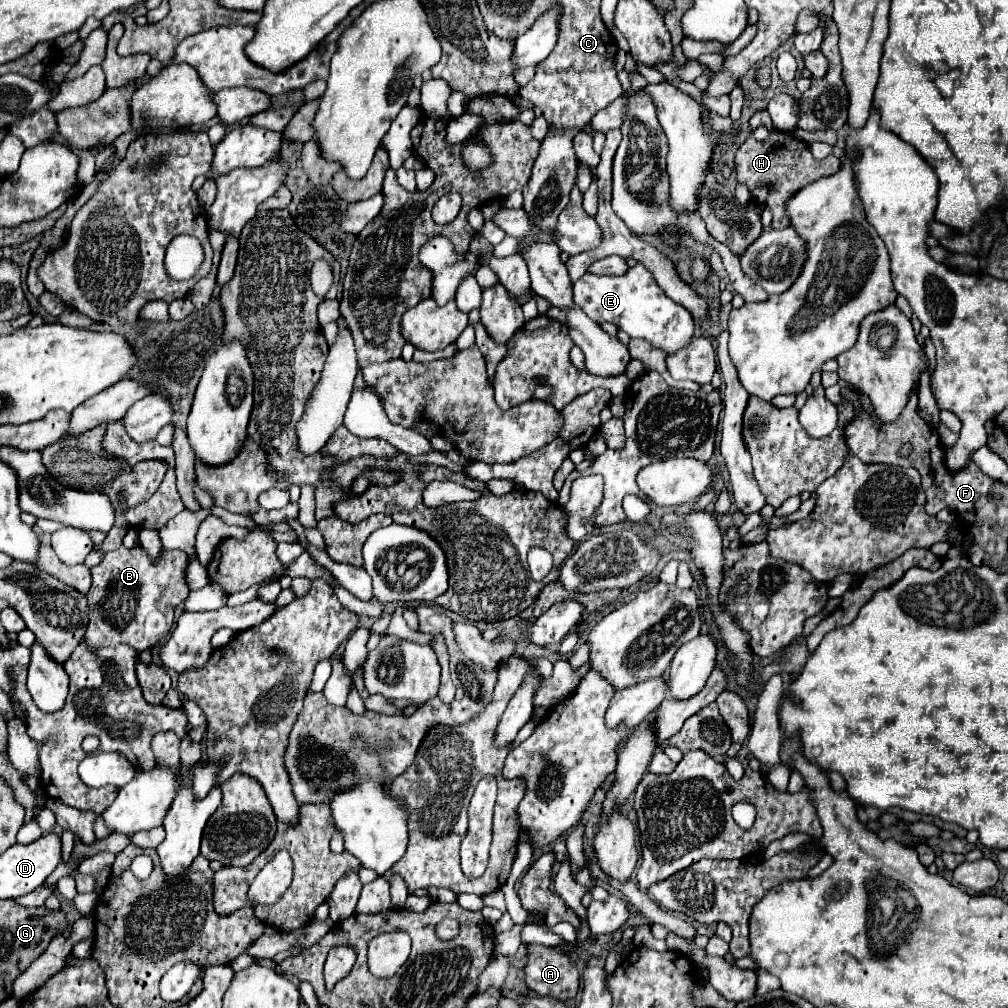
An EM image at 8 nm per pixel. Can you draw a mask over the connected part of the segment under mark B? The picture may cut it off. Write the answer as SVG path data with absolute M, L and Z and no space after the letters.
M120 546L108 552L104 560L92 568L92 586L88 592L90 622L86 630L86 646L98 650L114 644L128 644L134 650L148 650L164 642L170 628L174 606L188 596L188 586L182 576L186 568L186 554L180 550L164 550L158 564L152 564L142 546L126 550Z

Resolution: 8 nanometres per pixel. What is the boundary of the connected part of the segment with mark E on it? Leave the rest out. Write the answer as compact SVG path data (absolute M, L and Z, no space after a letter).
M642 264L628 268L622 276L584 274L576 284L578 284L578 306L598 324L612 322L628 336L646 338L656 348L662 348L666 354L684 348L694 338L692 314L684 306L672 302L662 292L662 288L658 288L656 280Z

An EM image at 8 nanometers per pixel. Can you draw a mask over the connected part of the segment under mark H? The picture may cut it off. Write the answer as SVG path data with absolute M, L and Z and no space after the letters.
M766 110L756 112L750 118L750 128L758 128L760 124L766 124L770 128L770 136L766 142L756 142L752 136L738 148L736 152L736 174L738 182L744 182L752 194L752 200L768 206L772 210L772 228L780 230L790 224L790 216L786 216L786 200L804 188L804 184L810 184L814 180L820 180L822 176L832 176L840 166L840 160L836 156L828 156L826 160L816 160L808 146L804 142L798 142L794 136L786 132L772 130L772 120Z

